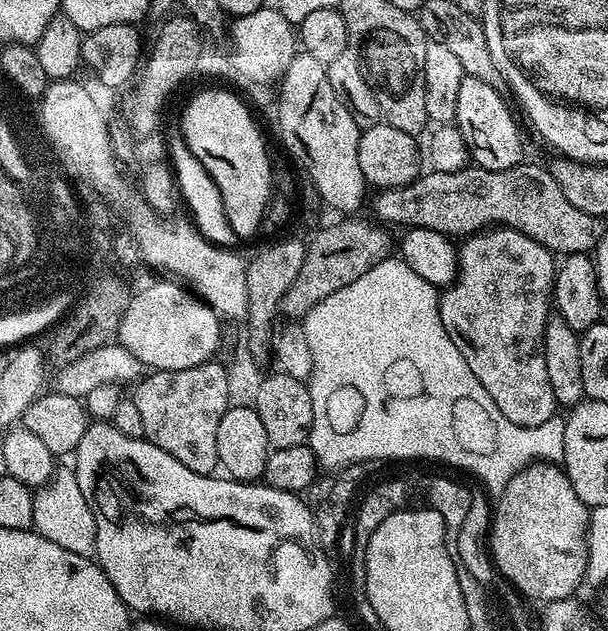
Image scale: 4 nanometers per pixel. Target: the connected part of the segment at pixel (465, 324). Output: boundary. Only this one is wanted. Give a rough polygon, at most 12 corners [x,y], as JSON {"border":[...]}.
{"border":[[515,229],[458,245],[444,331],[500,415],[559,408],[544,368],[555,254]]}

